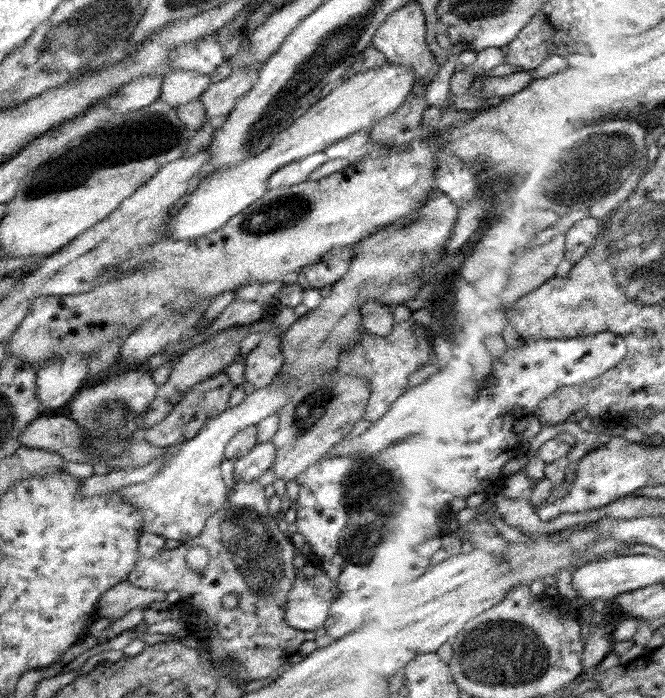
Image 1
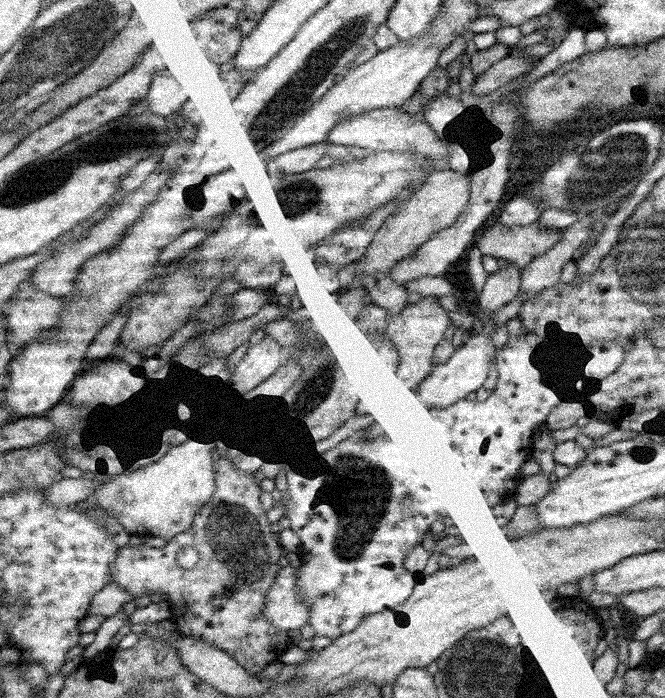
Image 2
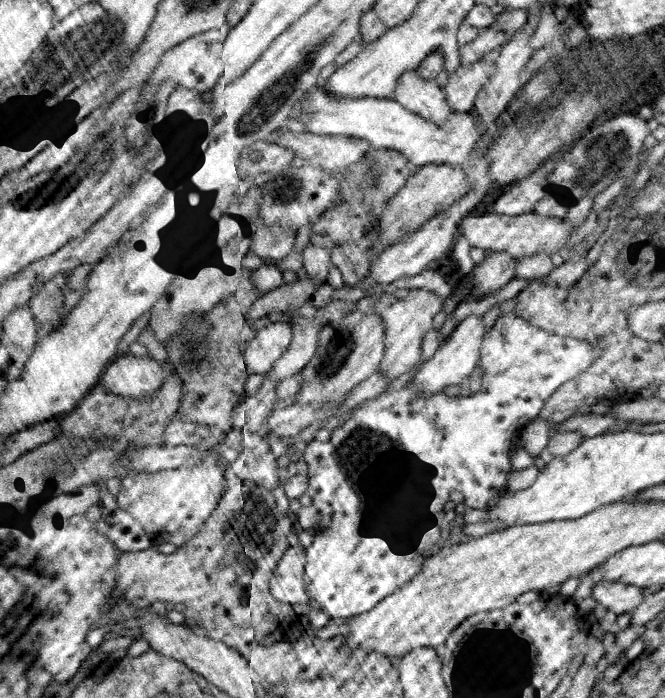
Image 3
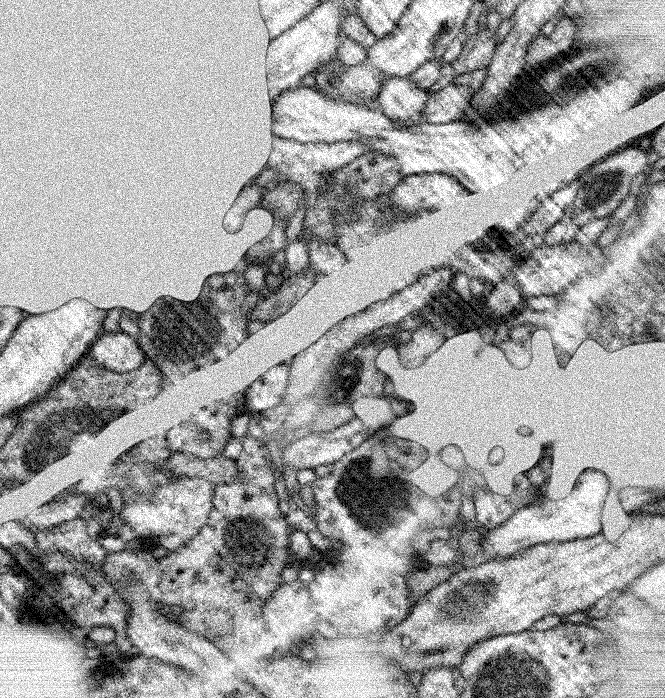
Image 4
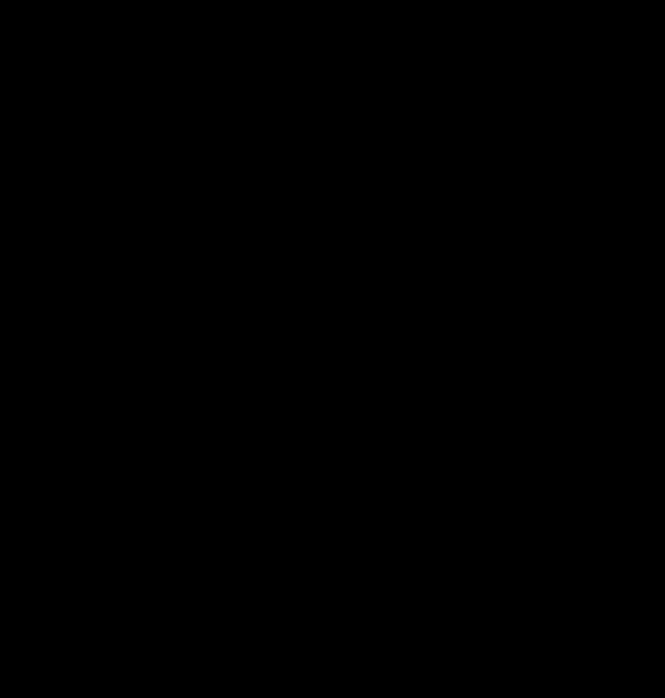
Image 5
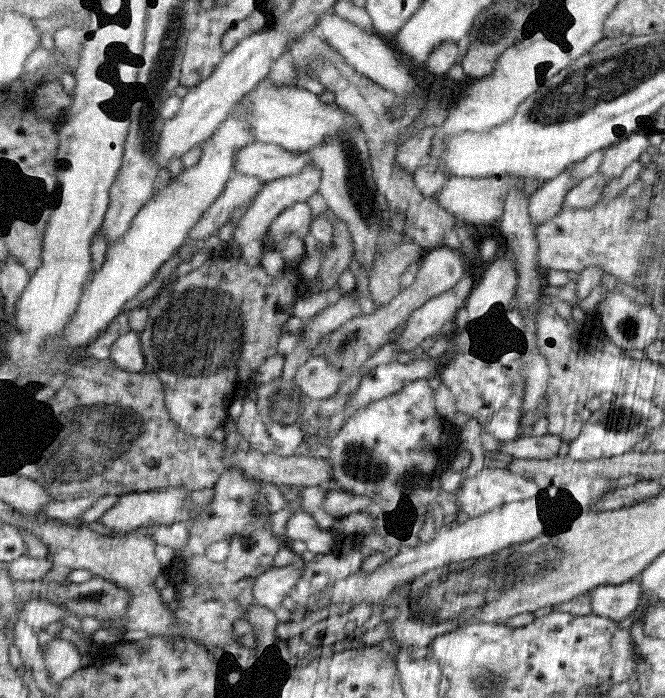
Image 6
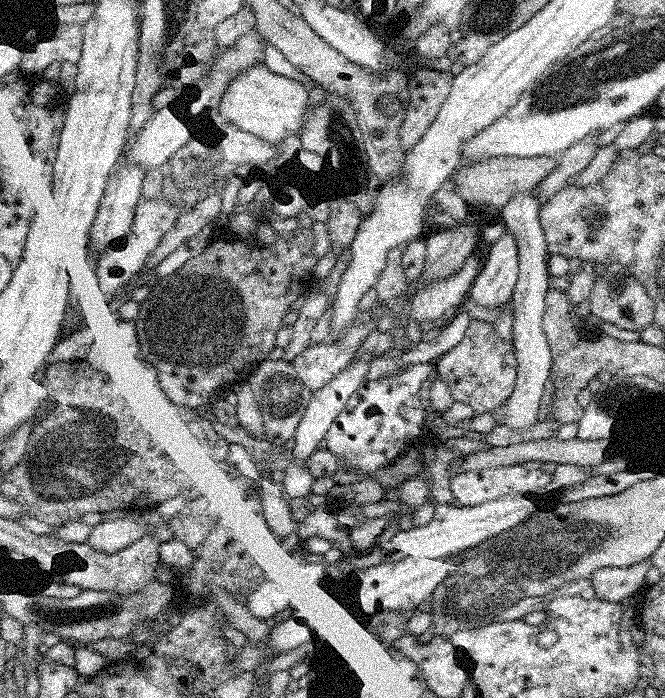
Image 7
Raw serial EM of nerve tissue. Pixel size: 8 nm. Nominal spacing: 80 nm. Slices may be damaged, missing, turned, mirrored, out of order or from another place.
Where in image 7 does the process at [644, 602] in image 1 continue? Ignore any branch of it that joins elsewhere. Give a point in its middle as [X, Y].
[612, 585]

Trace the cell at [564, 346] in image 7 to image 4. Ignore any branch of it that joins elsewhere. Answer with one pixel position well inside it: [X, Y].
[660, 276]

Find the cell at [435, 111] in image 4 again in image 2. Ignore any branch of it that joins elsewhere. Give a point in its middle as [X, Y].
[507, 69]

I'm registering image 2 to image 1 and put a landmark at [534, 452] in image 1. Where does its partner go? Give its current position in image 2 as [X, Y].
[542, 455]

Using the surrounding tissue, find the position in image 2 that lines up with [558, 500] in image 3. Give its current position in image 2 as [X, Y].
[572, 506]

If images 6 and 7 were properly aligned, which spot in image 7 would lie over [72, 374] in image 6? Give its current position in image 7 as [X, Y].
[49, 376]

